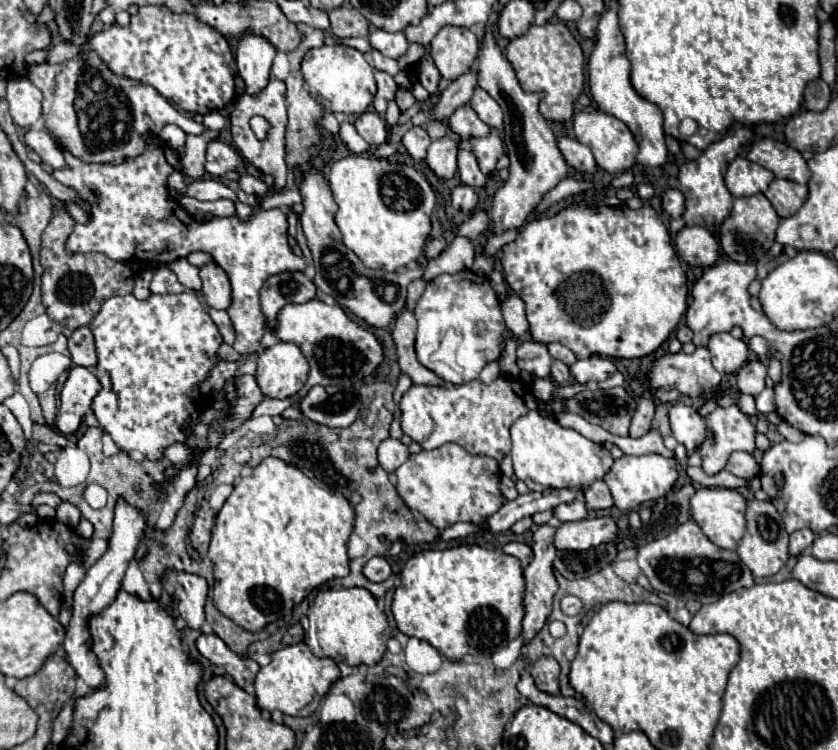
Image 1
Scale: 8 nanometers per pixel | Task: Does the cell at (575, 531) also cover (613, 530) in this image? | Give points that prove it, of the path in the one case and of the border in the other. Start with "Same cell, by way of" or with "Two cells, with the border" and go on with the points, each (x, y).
Same cell, by way of (595, 531)

